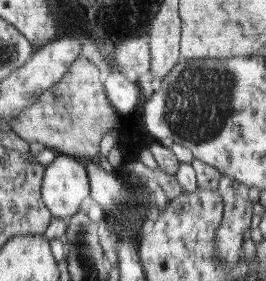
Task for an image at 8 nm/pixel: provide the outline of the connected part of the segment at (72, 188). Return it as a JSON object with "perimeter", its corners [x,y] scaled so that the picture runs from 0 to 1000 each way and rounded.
{"perimeter":[[[214,548],[199,577],[165,598],[154,705],[195,769],[237,783],[271,769],[338,687],[308,566]]]}

